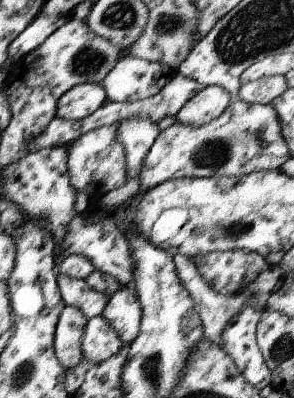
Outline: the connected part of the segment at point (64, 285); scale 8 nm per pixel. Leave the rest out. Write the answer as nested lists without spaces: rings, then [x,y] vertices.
[[[56,263],[56,280],[65,306],[73,306],[79,309],[85,317],[101,316],[106,308],[108,295],[95,291],[88,286],[86,280],[71,278],[70,275],[59,273],[60,263]]]

